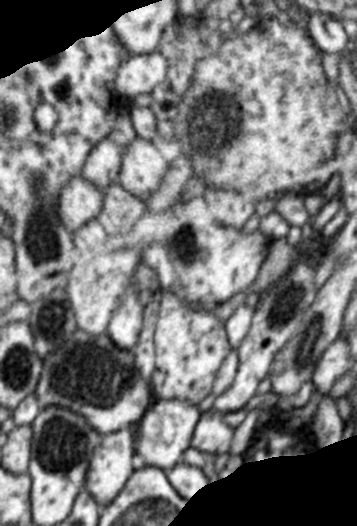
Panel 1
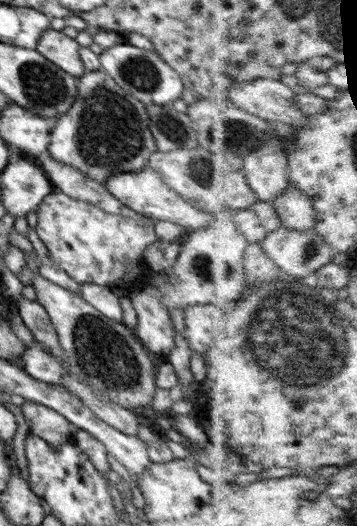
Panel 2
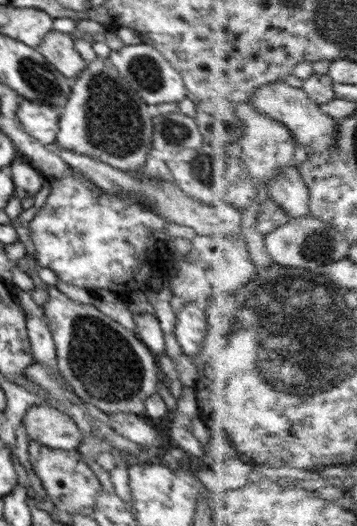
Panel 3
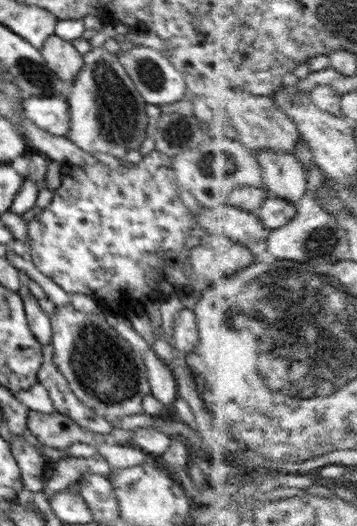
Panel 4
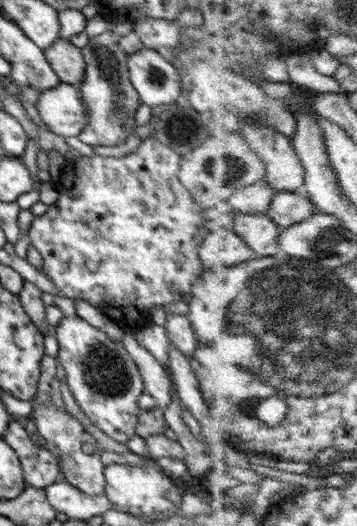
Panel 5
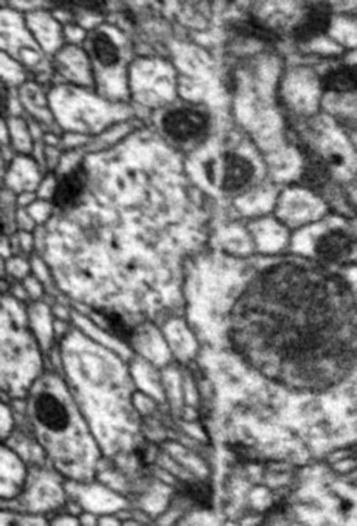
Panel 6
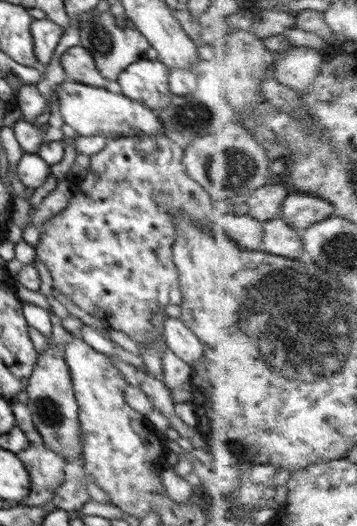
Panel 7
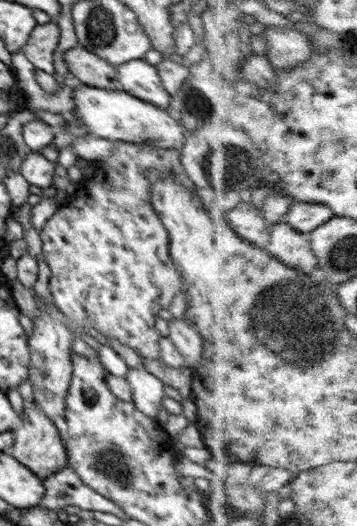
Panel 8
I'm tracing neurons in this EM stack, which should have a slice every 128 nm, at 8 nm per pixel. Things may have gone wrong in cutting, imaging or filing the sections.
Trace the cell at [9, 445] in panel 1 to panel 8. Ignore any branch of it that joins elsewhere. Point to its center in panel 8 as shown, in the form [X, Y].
[92, 71]

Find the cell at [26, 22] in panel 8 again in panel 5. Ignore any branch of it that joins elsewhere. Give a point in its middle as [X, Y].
[29, 67]

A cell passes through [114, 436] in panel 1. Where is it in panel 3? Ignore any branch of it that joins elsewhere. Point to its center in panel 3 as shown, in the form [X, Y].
[41, 120]

